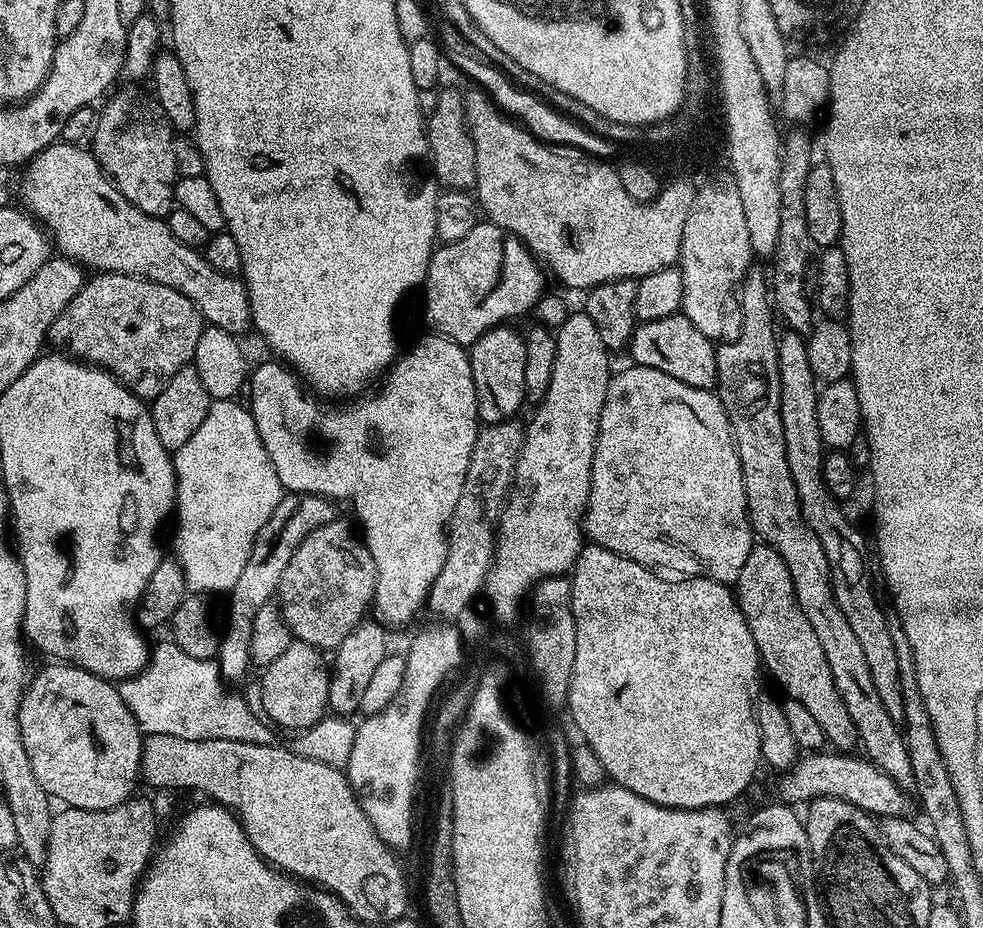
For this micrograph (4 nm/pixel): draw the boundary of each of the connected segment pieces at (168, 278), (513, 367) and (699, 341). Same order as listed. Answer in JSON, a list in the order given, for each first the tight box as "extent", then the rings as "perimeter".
[{"extent":[18,142,252,334],"perimeter":[[[57,142],[49,146],[46,150],[42,150],[36,155],[33,160],[29,160],[26,167],[23,169],[24,181],[19,181],[18,196],[24,199],[23,207],[27,209],[31,215],[35,216],[37,221],[46,229],[51,243],[54,245],[55,251],[59,255],[76,261],[77,264],[83,266],[85,269],[95,270],[97,273],[101,272],[117,272],[118,274],[126,274],[127,276],[140,276],[144,280],[153,280],[162,286],[170,286],[174,290],[178,290],[182,294],[186,294],[186,298],[190,298],[190,302],[194,302],[194,306],[200,312],[200,317],[204,319],[205,325],[221,328],[233,334],[241,334],[240,332],[249,331],[252,323],[252,315],[250,314],[250,306],[248,305],[248,294],[244,291],[243,279],[237,278],[235,275],[218,272],[214,270],[207,259],[197,249],[190,246],[182,246],[182,242],[178,242],[178,238],[174,238],[174,234],[170,234],[167,223],[161,217],[151,216],[142,210],[138,210],[131,202],[126,199],[121,192],[112,185],[112,181],[108,179],[108,175],[100,169],[100,164],[97,162],[95,156],[87,147],[78,144],[66,144]]]},{"extent":[468,326,526,425],"perimeter":[[[512,326],[491,328],[470,346],[468,361],[474,374],[476,405],[481,421],[485,425],[497,424],[513,419],[520,403],[526,400],[524,379],[526,378],[526,346],[524,336],[516,333]]]},{"extent":[631,314,716,389],"perimeter":[[[682,314],[637,323],[632,329],[631,352],[632,364],[662,370],[662,374],[670,374],[670,378],[686,382],[686,386],[711,389],[715,385],[716,348],[706,334],[702,334],[702,330],[698,330],[698,326],[694,326],[694,322]]]}]

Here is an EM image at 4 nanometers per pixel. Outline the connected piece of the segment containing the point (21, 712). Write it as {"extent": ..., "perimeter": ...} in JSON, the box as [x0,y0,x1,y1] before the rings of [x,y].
{"extent":[16,662,144,810],"perimeter":[[[48,662],[33,680],[31,677],[25,683],[16,721],[22,730],[22,746],[30,758],[34,778],[38,778],[38,786],[42,786],[49,797],[60,799],[61,805],[82,810],[110,810],[132,799],[137,791],[144,736],[113,681],[90,674],[77,664]]]}

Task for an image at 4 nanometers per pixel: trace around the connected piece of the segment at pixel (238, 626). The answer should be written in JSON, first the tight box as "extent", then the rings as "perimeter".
{"extent":[218,492,337,681],"perimeter":[[[288,492],[274,506],[274,514],[266,518],[266,526],[258,530],[254,538],[254,546],[250,550],[250,558],[246,558],[246,566],[238,582],[234,582],[231,592],[227,593],[228,617],[222,620],[220,632],[220,650],[218,663],[220,673],[225,681],[240,680],[247,674],[252,664],[250,658],[250,630],[254,628],[254,614],[262,610],[277,593],[280,578],[286,566],[290,566],[290,558],[294,558],[294,550],[302,546],[302,542],[318,526],[326,526],[337,519],[337,505],[325,496],[315,496],[309,492]]]}

